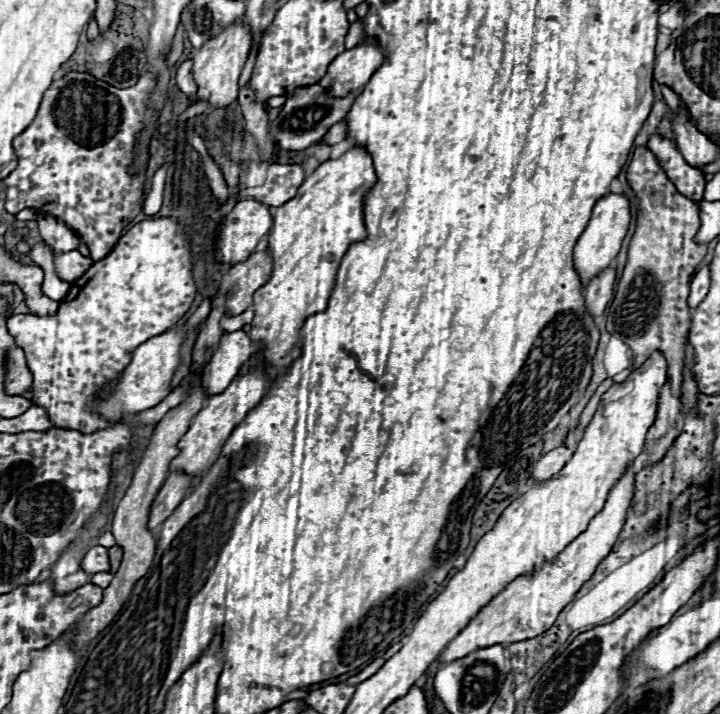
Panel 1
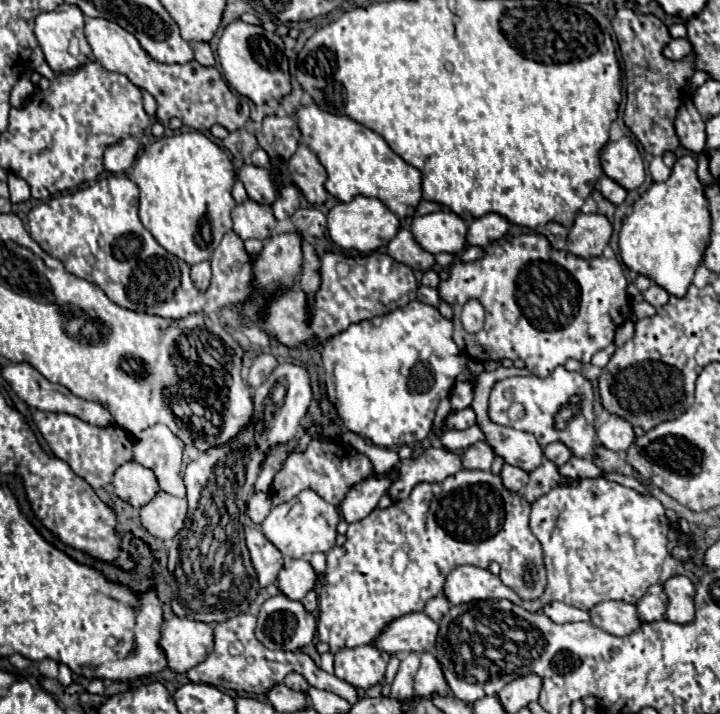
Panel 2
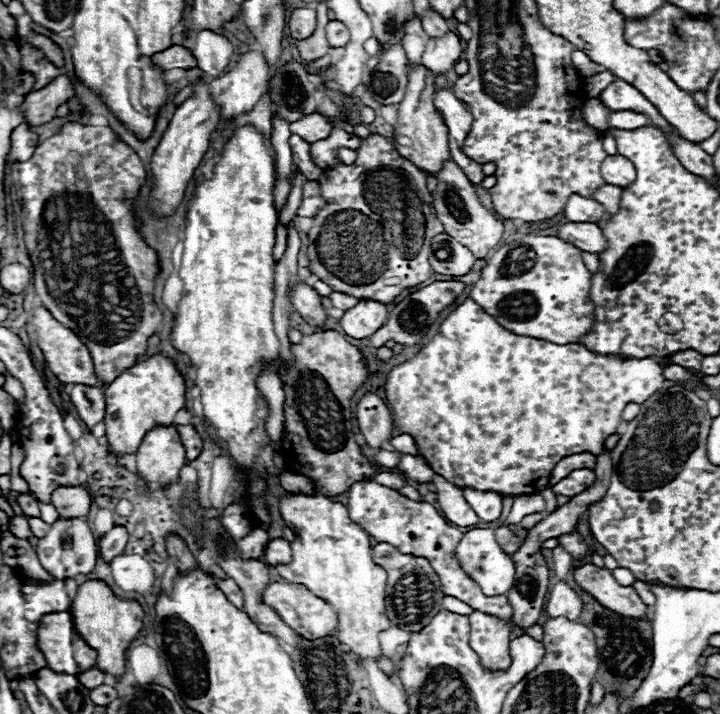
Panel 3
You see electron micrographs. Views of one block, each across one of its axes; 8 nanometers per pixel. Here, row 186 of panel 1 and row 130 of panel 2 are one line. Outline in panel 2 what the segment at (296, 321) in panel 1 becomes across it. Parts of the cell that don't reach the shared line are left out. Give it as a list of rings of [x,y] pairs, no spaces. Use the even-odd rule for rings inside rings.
[[[316,104],[298,106],[294,110],[298,120],[300,134],[304,136],[306,146],[318,156],[320,164],[328,172],[328,180],[324,188],[338,200],[350,202],[354,196],[370,196],[384,202],[394,214],[400,218],[412,216],[414,208],[422,200],[420,172],[406,164],[392,148],[384,142],[382,136],[372,132],[370,128],[354,122],[348,116],[338,116],[320,110]]]

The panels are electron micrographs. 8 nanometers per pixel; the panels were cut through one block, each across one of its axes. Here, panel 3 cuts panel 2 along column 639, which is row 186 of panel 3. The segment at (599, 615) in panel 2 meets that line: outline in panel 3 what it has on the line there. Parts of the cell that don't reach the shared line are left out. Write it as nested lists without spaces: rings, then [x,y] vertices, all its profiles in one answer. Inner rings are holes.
[[[620,154],[606,156],[604,164],[600,166],[600,174],[602,174],[606,184],[620,186],[620,188],[628,188],[636,180],[634,164],[628,158],[620,156]]]

